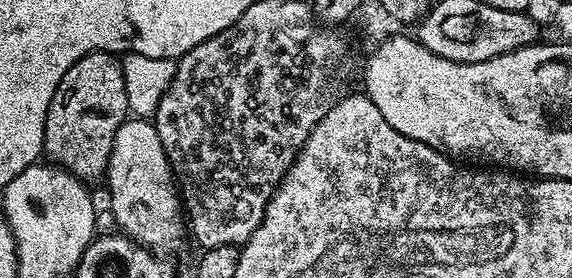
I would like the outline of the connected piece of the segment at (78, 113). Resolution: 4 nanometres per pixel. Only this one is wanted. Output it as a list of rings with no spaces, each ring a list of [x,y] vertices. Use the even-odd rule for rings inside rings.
[[[112,52],[87,54],[63,74],[63,82],[59,82],[55,98],[51,98],[44,155],[80,180],[92,182],[100,176],[102,179],[109,166],[115,134],[129,115],[121,60]]]

